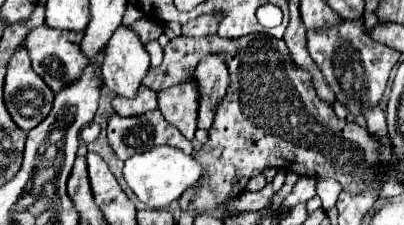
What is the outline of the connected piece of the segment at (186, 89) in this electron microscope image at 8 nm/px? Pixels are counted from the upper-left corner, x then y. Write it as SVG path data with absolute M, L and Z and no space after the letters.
M192 78L184 84L176 84L176 86L170 86L166 90L160 90L158 92L158 106L160 106L160 112L164 114L164 118L176 126L186 138L194 138L194 132L196 132L196 86L192 86Z

